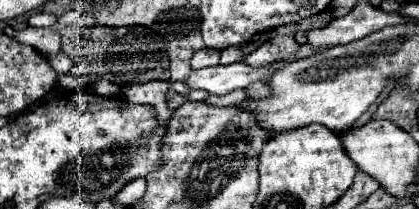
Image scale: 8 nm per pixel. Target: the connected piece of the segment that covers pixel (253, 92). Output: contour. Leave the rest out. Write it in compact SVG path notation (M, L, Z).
M256 82L256 84L250 84L246 86L246 92L250 98L256 98L256 100L262 100L266 96L270 96L270 86L264 84L264 82Z

